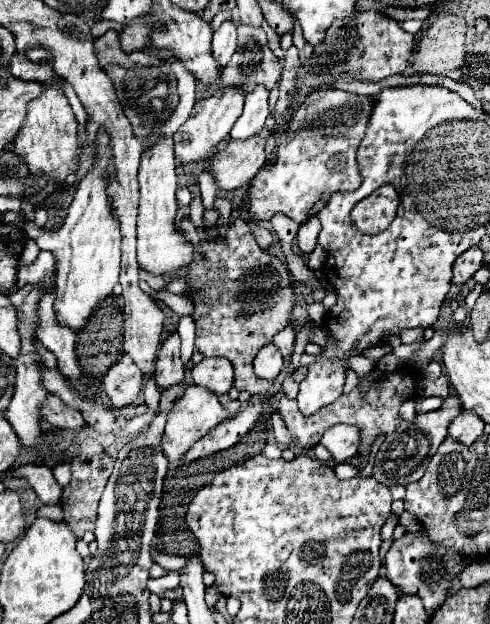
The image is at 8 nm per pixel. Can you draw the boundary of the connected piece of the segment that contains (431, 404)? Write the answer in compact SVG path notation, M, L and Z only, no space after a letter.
M418 397L416 399L416 413L428 413L428 411L436 411L442 407L442 399L440 397Z

